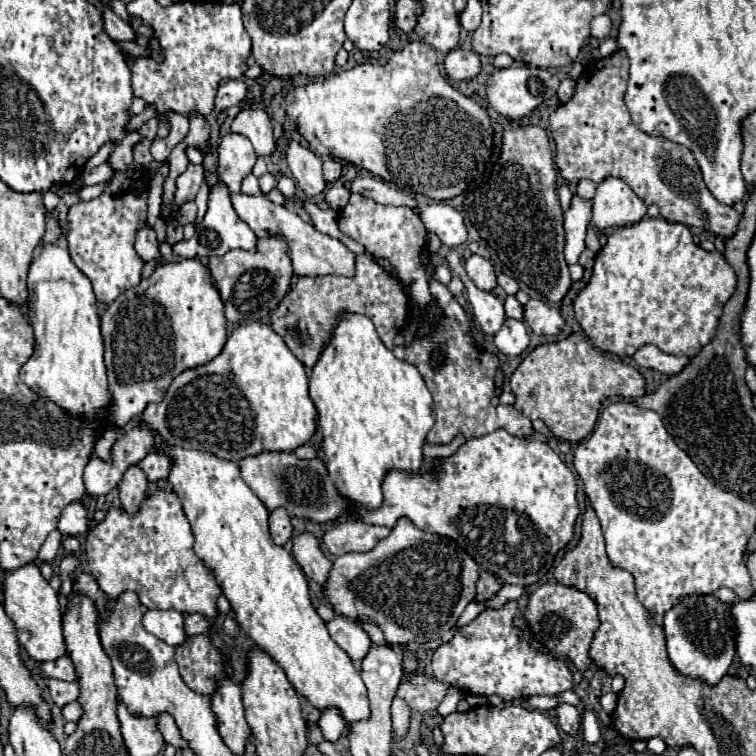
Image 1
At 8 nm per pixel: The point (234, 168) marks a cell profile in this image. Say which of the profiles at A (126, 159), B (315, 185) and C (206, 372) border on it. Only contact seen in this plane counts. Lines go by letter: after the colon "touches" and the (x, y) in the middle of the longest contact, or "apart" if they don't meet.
A: apart
B: apart
C: apart

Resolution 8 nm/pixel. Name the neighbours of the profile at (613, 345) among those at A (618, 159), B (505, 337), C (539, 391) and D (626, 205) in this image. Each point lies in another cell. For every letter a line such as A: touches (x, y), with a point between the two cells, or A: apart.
A: touches (674, 221)
B: apart
C: touches (602, 349)
D: touches (627, 224)

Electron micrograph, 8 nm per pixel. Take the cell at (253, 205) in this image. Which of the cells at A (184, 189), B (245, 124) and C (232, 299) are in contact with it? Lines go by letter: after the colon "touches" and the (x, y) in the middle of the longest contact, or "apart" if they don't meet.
A: apart
B: apart
C: touches (287, 245)

